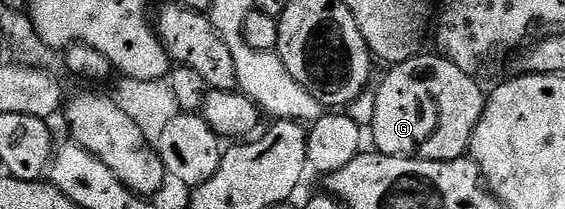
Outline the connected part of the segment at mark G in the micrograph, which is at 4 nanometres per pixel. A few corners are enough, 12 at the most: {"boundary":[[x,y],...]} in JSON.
{"boundary":[[436,53],[376,87],[376,153],[466,157],[487,97]]}

